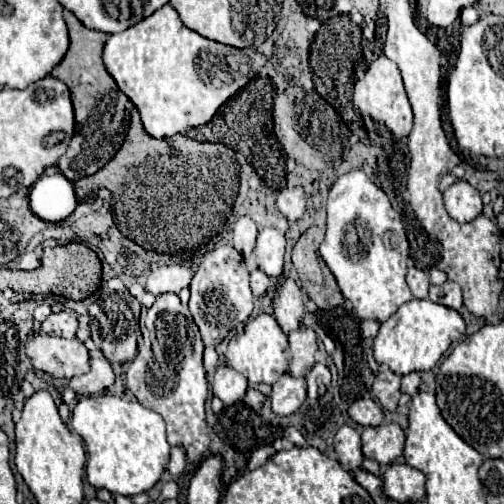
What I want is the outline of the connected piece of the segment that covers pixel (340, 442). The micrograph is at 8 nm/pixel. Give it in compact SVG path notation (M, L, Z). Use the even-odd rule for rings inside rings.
M343 425L335 435L333 447L335 447L335 453L337 453L343 469L353 471L353 469L361 467L363 451L361 451L361 435L357 429Z

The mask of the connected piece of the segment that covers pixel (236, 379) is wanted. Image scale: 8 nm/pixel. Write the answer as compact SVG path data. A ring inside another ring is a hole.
M221 365L213 379L213 393L219 397L225 405L233 405L245 397L247 391L247 379L239 371L231 369L229 365Z

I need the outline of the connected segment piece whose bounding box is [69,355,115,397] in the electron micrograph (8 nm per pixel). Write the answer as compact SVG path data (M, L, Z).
M99 355L91 359L91 371L81 377L73 377L69 385L77 395L93 397L97 393L107 391L113 385L113 381L115 381L115 373L111 369L111 363L103 355Z

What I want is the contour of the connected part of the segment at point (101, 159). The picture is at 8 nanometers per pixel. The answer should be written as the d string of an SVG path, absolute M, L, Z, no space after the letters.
M63 11L63 19L69 27L69 51L61 59L61 63L51 71L51 77L63 81L71 91L71 101L75 109L75 135L71 139L69 151L59 159L57 167L69 181L77 181L81 177L97 173L103 165L107 165L115 153L121 149L125 139L123 121L127 97L119 91L113 77L107 73L101 61L101 51L107 35L101 31L87 29L71 11Z

